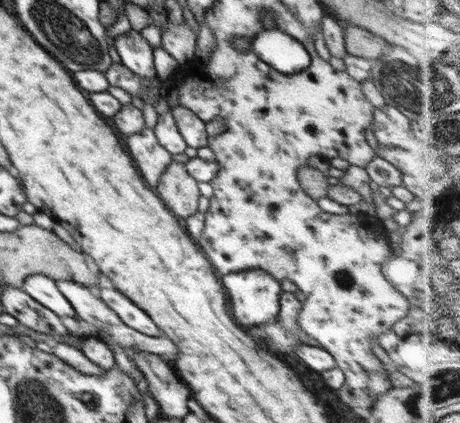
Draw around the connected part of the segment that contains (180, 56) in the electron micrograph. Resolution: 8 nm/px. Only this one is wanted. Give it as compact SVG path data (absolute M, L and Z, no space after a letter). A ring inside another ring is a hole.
M187 21L180 25L167 22L165 32L162 32L162 48L168 52L179 64L190 62L197 50L198 34L201 26L199 22L197 32L194 32Z

